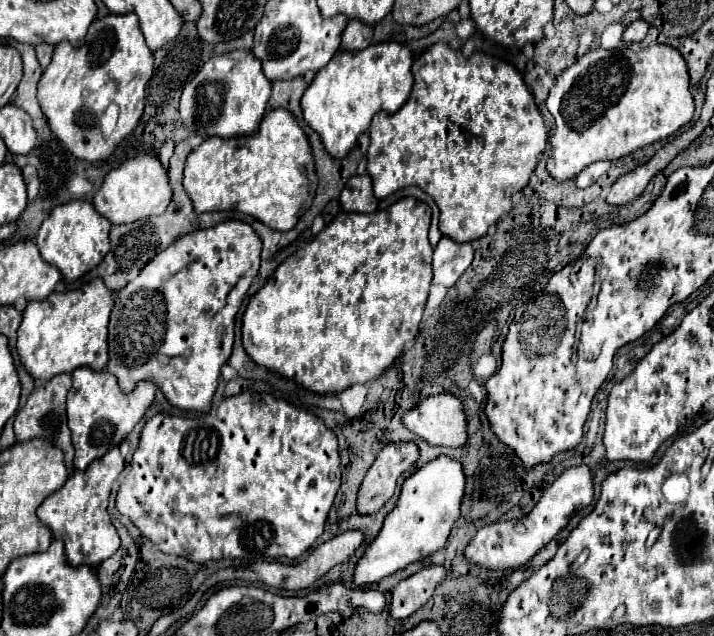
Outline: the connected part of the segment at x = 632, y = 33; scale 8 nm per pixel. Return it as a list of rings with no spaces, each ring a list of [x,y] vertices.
[[[630,24],[626,30],[624,30],[624,42],[626,44],[638,44],[646,38],[650,28],[636,28],[636,24]]]

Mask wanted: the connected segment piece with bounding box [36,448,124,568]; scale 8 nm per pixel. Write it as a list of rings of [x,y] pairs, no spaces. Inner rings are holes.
[[[112,448],[102,458],[92,462],[88,470],[76,470],[66,484],[52,492],[42,506],[38,508],[38,520],[46,524],[56,538],[64,540],[64,554],[70,566],[100,566],[106,558],[110,558],[120,548],[120,536],[110,522],[106,512],[110,488],[116,482],[124,468],[124,458],[120,448]]]

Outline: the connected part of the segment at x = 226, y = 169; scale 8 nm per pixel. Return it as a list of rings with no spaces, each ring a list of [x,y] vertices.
[[[284,108],[268,110],[256,134],[240,138],[212,136],[204,140],[196,150],[192,150],[192,154],[188,154],[184,166],[184,188],[190,200],[194,202],[196,214],[212,210],[238,210],[254,216],[264,226],[280,232],[286,232],[296,226],[300,216],[310,208],[312,198],[316,194],[316,186],[318,178],[314,172],[314,158],[308,140],[292,118],[292,114]]]

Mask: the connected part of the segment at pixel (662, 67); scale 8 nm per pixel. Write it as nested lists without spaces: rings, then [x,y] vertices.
[[[654,44],[648,48],[622,46],[612,50],[596,48],[580,56],[570,68],[566,68],[552,86],[548,100],[556,124],[550,136],[552,154],[548,158],[548,172],[556,180],[570,180],[582,168],[596,160],[618,160],[634,150],[640,150],[656,140],[672,136],[680,126],[688,124],[694,116],[694,98],[690,92],[688,66],[684,56],[674,50],[672,44]]]

